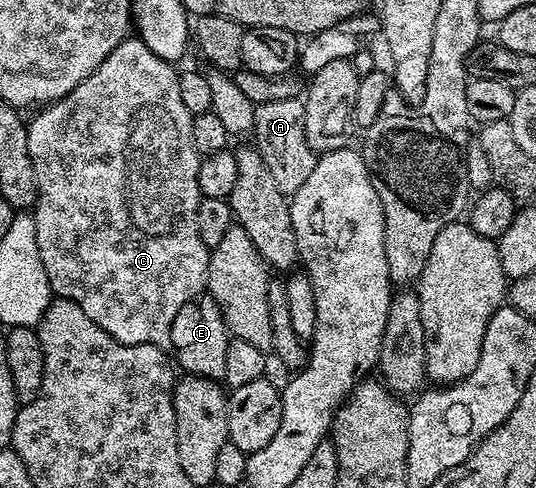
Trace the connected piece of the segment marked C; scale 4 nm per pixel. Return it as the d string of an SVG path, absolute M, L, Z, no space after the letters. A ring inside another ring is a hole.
M128 36L117 47L113 47L113 51L109 51L109 55L103 60L101 67L97 67L97 71L93 71L93 75L89 75L73 91L69 91L69 95L65 95L59 101L50 102L46 107L40 108L36 112L39 114L33 119L30 118L27 126L29 159L33 159L33 172L37 174L37 191L39 192L39 198L33 210L35 226L37 227L37 251L41 251L41 263L45 263L45 275L49 275L52 294L56 298L64 297L73 303L77 303L77 307L81 307L81 311L85 311L85 315L89 315L89 319L93 319L93 323L97 323L97 327L101 327L101 331L105 331L113 339L117 339L126 345L152 345L164 351L172 348L171 328L173 327L173 319L177 319L177 311L181 311L181 307L185 307L185 303L194 301L196 297L204 292L207 284L207 258L209 256L209 250L205 247L205 243L201 243L201 234L197 231L197 207L201 196L197 187L197 171L199 170L201 155L193 147L193 135L191 134L193 114L187 110L185 103L181 103L179 73L175 68L176 66L172 62L153 55L153 51L149 51L149 47L145 47L145 43L139 40L138 36Z

